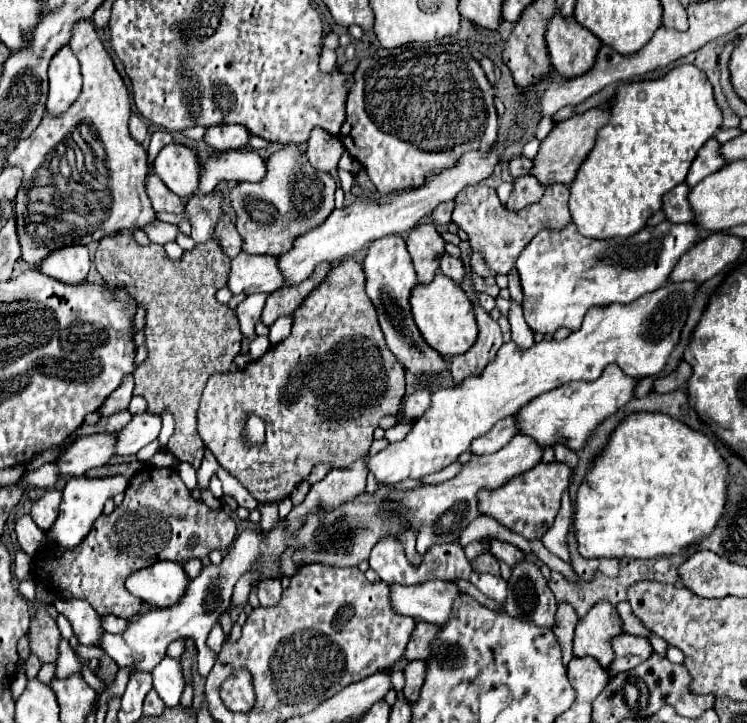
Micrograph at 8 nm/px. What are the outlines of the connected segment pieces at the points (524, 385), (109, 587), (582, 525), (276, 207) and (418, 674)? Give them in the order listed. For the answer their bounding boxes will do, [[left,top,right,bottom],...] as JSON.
[[367,280,699,486],[33,466,237,618],[575,414,729,558],[231,146,337,256],[403,660,425,700]]

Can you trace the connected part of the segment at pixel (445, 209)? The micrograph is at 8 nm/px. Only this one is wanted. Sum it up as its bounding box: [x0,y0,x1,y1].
[431,202,453,226]

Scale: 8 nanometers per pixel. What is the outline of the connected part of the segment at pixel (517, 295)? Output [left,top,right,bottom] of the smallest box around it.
[509,268,523,304]

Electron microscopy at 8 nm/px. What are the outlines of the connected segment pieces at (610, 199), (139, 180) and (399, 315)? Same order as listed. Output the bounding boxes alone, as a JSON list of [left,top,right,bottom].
[[569,64,721,240],[7,20,155,268],[363,236,449,376]]

